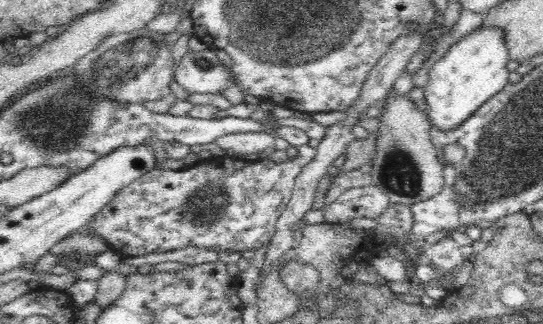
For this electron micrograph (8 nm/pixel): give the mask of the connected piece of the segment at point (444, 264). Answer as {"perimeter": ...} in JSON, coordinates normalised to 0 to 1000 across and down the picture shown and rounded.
{"perimeter":[[[821,728],[801,753],[785,753],[777,787],[783,806],[797,815],[812,843],[831,840],[858,812],[849,759],[831,728]]]}

